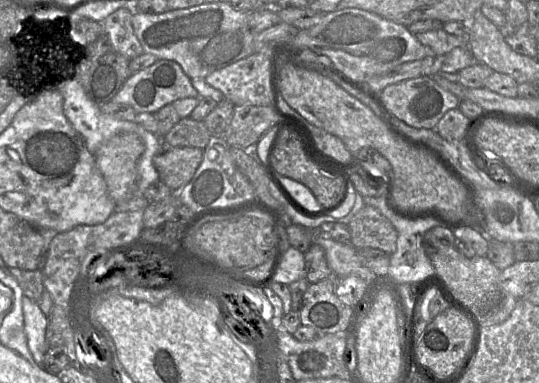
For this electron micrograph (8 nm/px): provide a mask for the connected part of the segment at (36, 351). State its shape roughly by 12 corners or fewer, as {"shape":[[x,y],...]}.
{"shape":[[25,295],[22,309],[28,348],[42,364],[48,316]]}

